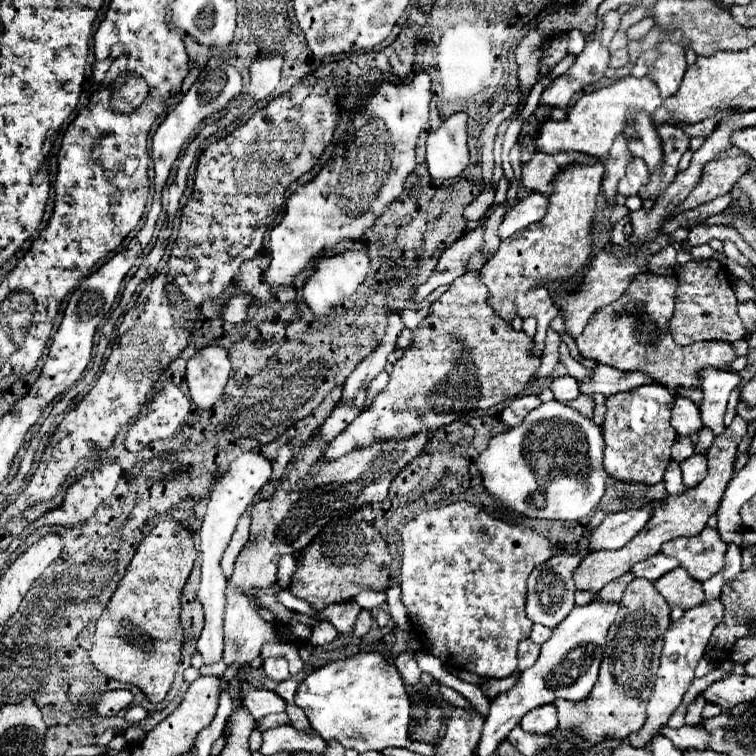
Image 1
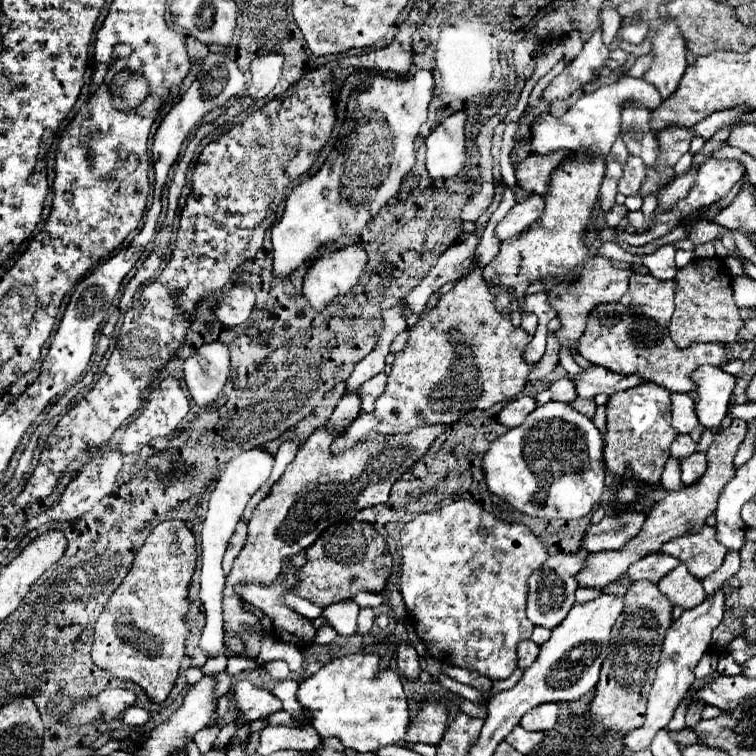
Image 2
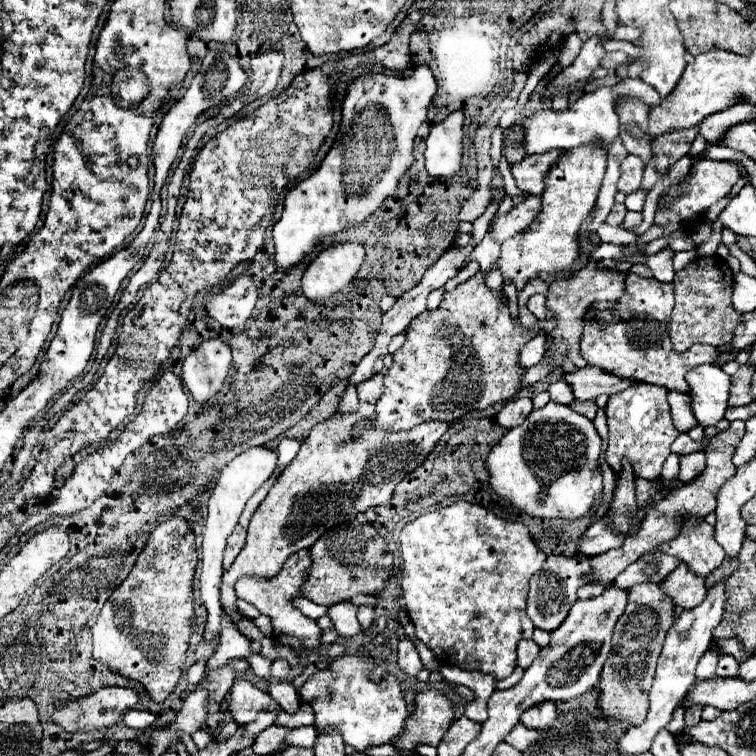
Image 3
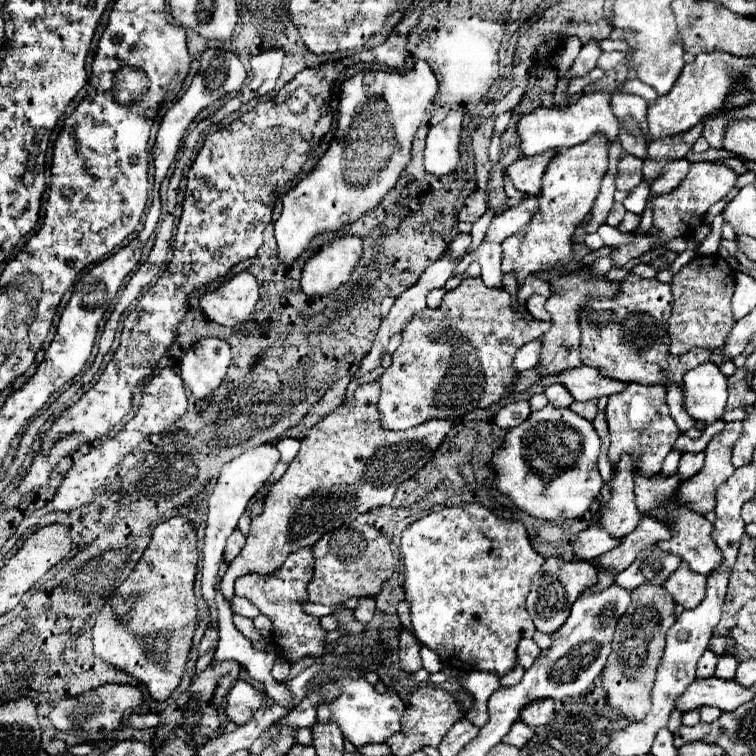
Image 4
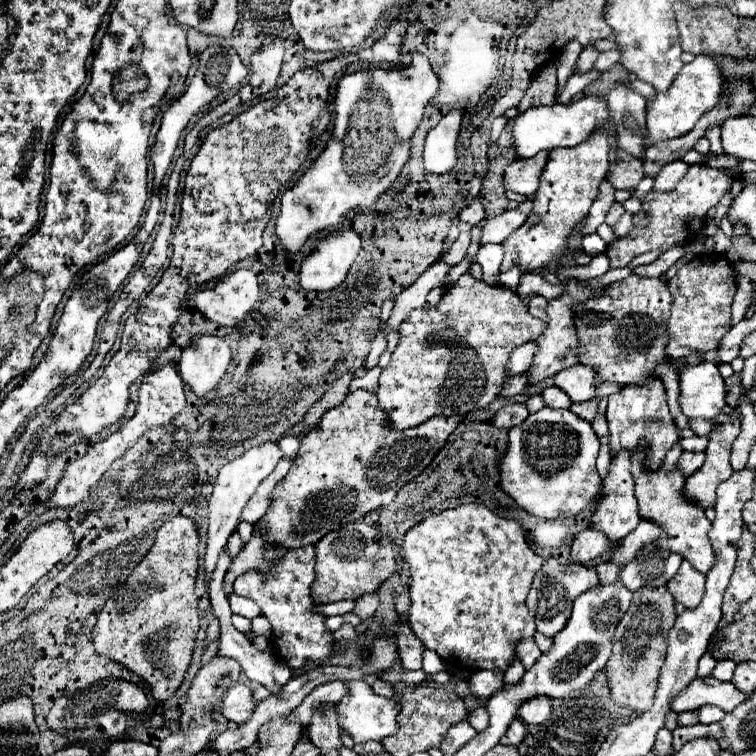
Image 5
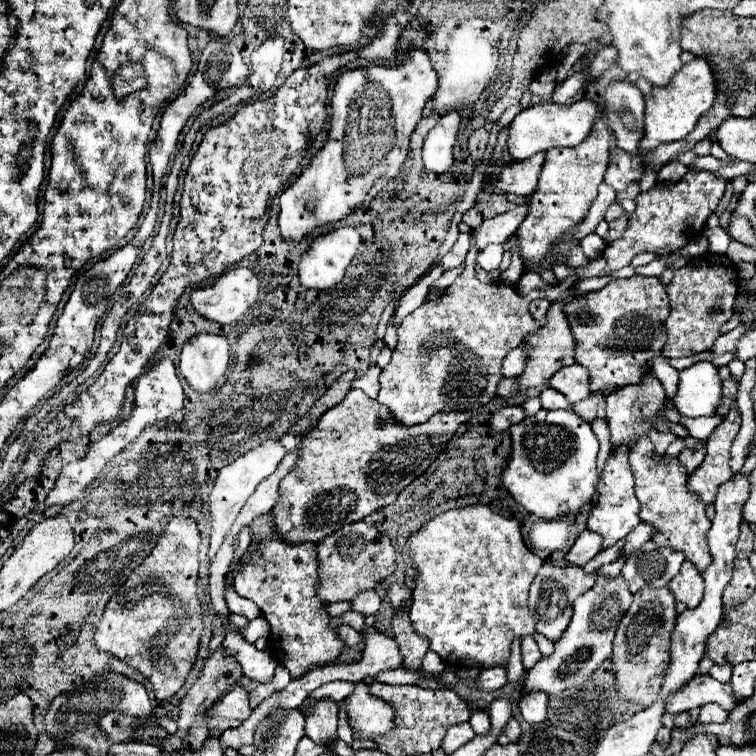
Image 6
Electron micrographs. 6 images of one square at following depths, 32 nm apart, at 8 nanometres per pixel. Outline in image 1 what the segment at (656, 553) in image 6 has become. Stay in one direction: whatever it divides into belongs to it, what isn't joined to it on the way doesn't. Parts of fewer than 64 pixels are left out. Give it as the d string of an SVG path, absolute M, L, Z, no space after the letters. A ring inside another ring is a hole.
M656 554L644 562L638 562L632 566L632 574L638 576L638 578L646 578L646 580L656 580L660 578L662 574L674 570L678 566L678 560L674 558L668 558L664 554Z

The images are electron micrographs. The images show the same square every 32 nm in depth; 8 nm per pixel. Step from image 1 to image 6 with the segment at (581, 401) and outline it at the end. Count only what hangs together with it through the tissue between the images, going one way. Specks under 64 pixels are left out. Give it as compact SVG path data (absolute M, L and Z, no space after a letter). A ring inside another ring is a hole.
M590 396L590 400L582 400L578 404L572 406L572 412L576 412L580 418L584 418L586 422L592 422L596 418L596 406L600 402L600 396Z

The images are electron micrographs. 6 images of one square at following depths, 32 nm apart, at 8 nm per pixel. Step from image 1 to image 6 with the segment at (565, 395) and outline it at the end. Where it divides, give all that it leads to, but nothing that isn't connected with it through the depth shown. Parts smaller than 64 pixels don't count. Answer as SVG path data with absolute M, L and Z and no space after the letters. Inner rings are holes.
M544 388L540 394L540 400L542 400L542 408L548 408L548 410L556 410L556 408L568 410L570 408L568 398L562 392L558 392L556 388Z

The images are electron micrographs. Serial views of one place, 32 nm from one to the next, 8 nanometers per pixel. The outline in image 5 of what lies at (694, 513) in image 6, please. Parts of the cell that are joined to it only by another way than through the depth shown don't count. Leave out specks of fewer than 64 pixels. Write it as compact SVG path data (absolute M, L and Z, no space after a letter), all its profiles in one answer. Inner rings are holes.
M632 456L632 474L634 474L634 482L636 482L636 500L638 500L640 516L654 520L668 534L666 538L656 540L656 544L660 548L680 554L684 560L688 560L692 564L694 570L706 574L716 564L716 554L714 554L712 542L708 538L710 522L706 520L704 510L700 510L696 504L692 504L688 498L684 498L684 494L682 494L684 476L680 476L678 470L664 472L660 468L660 472L644 472L644 468L640 468L640 464L638 464L638 458L640 456Z

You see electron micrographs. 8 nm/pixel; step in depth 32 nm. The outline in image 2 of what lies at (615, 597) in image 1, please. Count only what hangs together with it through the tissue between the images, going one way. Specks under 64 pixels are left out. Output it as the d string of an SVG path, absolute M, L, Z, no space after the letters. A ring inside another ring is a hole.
M624 578L622 582L614 580L612 584L608 584L608 586L606 586L604 590L602 590L602 594L614 594L614 596L624 596L624 592L626 592L628 584L630 584L630 580L628 580L628 578Z

